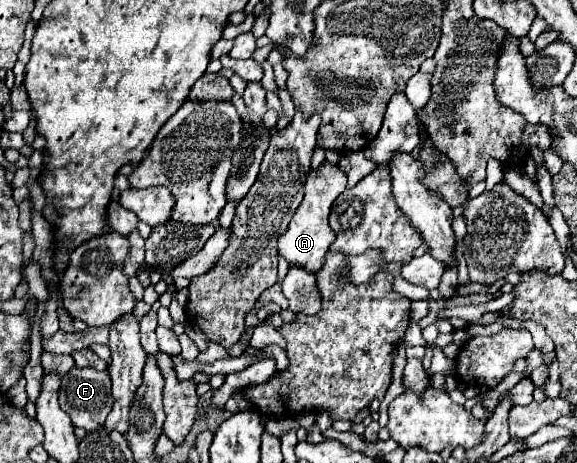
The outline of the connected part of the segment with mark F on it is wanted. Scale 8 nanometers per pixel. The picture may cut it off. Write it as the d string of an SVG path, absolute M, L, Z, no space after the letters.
M73 367L65 375L61 375L61 389L59 389L59 405L61 409L71 417L75 427L83 429L97 429L101 423L105 423L109 411L111 411L111 379L107 371L97 371L93 367Z

